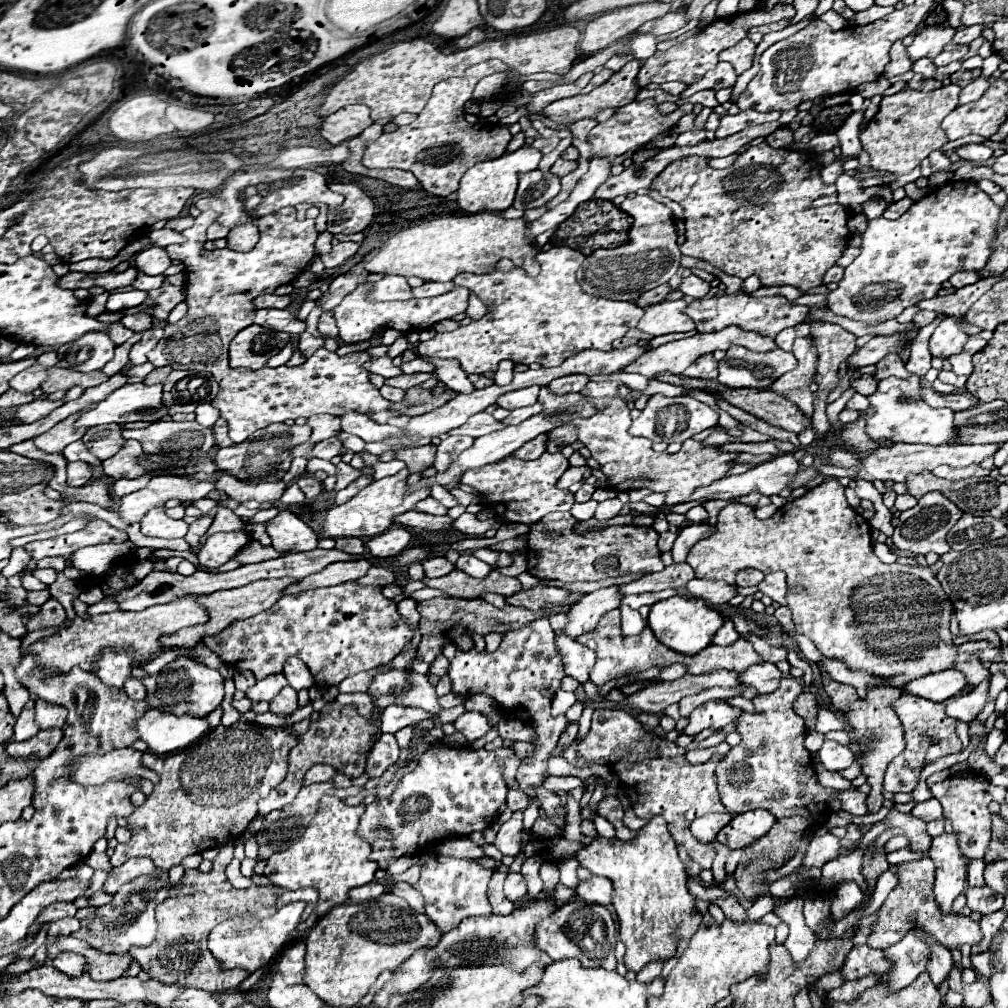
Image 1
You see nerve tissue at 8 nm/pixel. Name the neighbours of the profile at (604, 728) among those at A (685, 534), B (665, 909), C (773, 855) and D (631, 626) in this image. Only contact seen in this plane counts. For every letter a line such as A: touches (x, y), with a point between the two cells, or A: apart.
A: apart
B: touches (666, 826)
C: touches (716, 786)
D: apart

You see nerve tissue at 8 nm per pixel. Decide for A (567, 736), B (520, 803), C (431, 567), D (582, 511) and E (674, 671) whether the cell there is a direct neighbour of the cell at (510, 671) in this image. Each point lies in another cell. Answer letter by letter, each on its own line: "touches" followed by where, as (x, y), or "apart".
A: touches (558, 740)
B: touches (527, 797)
C: apart
D: apart
E: apart

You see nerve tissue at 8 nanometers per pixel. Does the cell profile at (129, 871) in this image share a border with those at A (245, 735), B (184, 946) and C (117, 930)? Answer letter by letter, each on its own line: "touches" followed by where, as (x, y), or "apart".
A: touches (139, 856)
B: apart
C: touches (131, 881)

